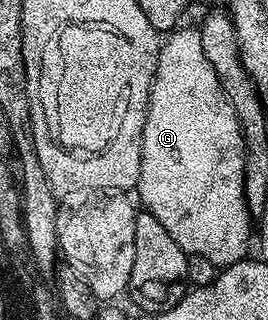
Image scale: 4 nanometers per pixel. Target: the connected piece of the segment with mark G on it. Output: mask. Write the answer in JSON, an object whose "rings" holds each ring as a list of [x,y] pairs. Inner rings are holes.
{"rings":[[[178,26],[164,36],[155,69],[153,84],[149,90],[147,117],[143,125],[141,142],[141,172],[135,188],[140,206],[151,212],[155,221],[175,237],[185,254],[207,257],[217,268],[230,267],[246,258],[249,247],[249,222],[243,177],[245,176],[245,142],[235,117],[235,111],[227,101],[211,69],[211,61],[203,53],[201,32],[196,26]]]}

